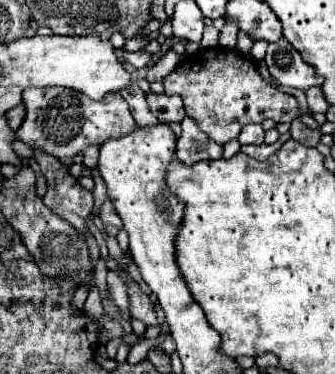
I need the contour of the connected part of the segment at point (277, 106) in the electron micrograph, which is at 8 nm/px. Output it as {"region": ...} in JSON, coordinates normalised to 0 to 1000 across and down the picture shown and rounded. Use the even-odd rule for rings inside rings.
{"region":[[[645,120],[627,131],[597,131],[591,142],[555,152],[484,222],[490,222],[490,243],[501,254],[537,254],[543,259],[555,307],[567,318],[579,318],[585,334],[651,388],[675,388],[687,372],[710,366],[710,356],[722,350],[728,334],[782,329],[788,318],[812,318],[818,329],[872,329],[878,318],[896,318],[901,329],[913,329],[931,345],[946,345],[952,337],[925,302],[907,302],[896,291],[884,259],[830,243],[824,233],[812,233],[800,217],[782,211],[770,174],[746,142],[722,142],[710,131],[687,131],[687,126],[663,126],[663,120]]]}

